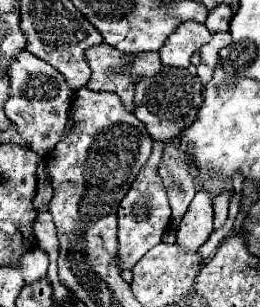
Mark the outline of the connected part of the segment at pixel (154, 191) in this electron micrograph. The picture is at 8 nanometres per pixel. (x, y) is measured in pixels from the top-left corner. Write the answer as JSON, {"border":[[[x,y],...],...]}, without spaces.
{"border":[[[153,143],[153,153],[139,171],[139,177],[133,181],[129,193],[137,193],[137,201],[121,201],[119,205],[119,267],[121,269],[131,269],[151,247],[161,243],[161,235],[167,229],[171,221],[171,207],[167,199],[167,191],[163,187],[163,181],[157,173],[157,165],[163,153],[163,143]]]}

